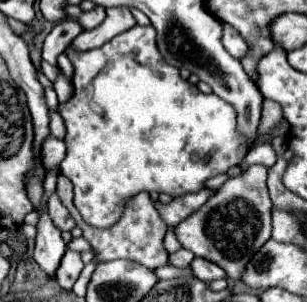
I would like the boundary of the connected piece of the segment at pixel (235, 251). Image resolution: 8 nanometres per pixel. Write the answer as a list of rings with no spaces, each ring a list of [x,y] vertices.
[[[251,165],[243,175],[227,179],[193,215],[173,227],[179,243],[193,255],[209,259],[225,269],[227,277],[241,279],[245,263],[271,237],[271,199],[267,189],[267,167]]]

